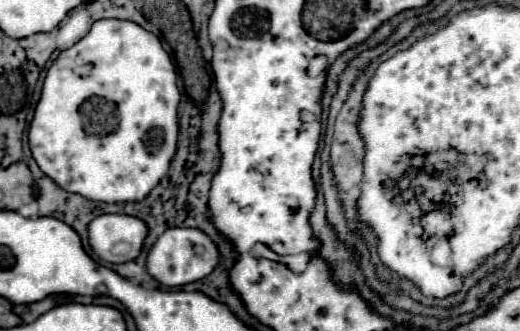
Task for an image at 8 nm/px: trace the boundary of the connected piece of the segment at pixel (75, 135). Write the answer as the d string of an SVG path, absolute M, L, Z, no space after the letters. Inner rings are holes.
M100 19L92 25L84 39L62 51L46 73L42 95L28 129L32 157L38 167L64 191L80 193L86 199L106 203L142 201L166 175L176 153L178 103L180 91L176 85L176 69L160 39L132 21ZM98 169L110 169L116 171L116 175L94 175Z

